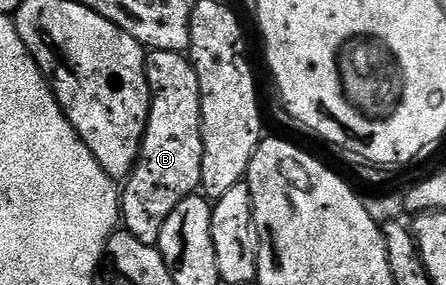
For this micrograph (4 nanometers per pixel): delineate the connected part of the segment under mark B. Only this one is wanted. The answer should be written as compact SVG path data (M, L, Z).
M151 50L144 62L148 76L148 121L140 143L140 155L123 178L120 215L123 228L147 245L160 240L160 225L181 197L191 194L200 179L200 88L198 75L184 53Z

